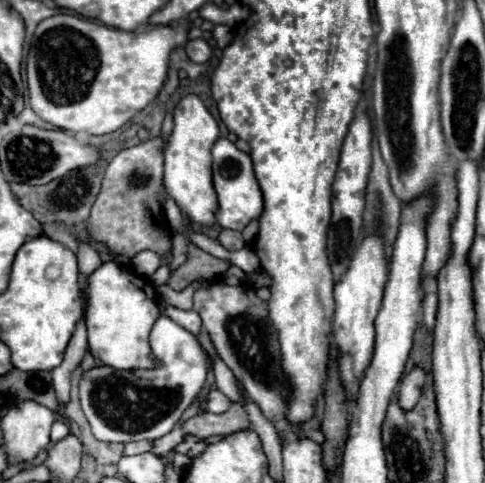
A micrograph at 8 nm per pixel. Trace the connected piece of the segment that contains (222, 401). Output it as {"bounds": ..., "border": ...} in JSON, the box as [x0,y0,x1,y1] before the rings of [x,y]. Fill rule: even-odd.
{"bounds":[206,390,230,414],"border":[[[210,390],[208,392],[208,402],[206,402],[206,412],[214,412],[214,414],[222,414],[230,408],[230,400],[228,396],[224,396],[220,390]]]}

